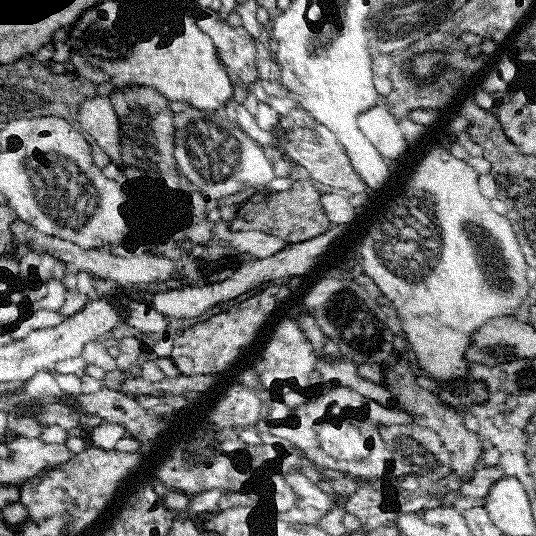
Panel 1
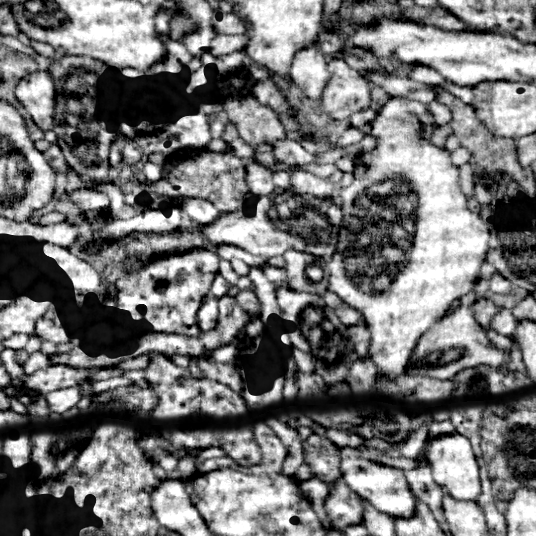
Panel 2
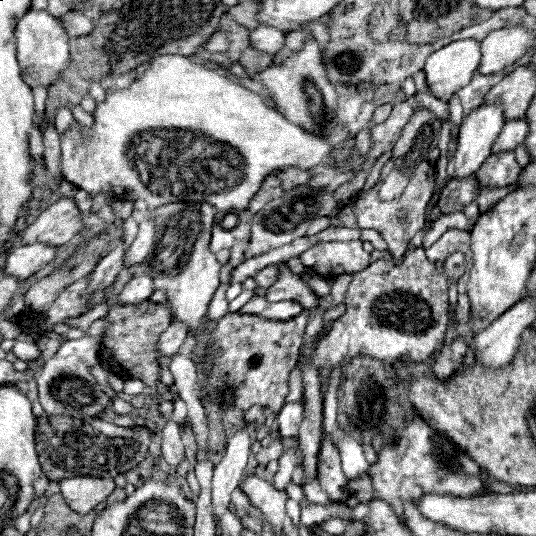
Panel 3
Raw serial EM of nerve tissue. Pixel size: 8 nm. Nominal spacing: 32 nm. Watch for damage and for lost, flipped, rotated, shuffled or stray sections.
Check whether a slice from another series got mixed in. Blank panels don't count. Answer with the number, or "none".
none

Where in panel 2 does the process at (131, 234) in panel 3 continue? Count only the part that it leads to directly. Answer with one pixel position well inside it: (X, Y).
(324, 171)

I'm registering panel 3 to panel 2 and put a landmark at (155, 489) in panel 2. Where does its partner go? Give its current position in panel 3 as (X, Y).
(485, 360)

